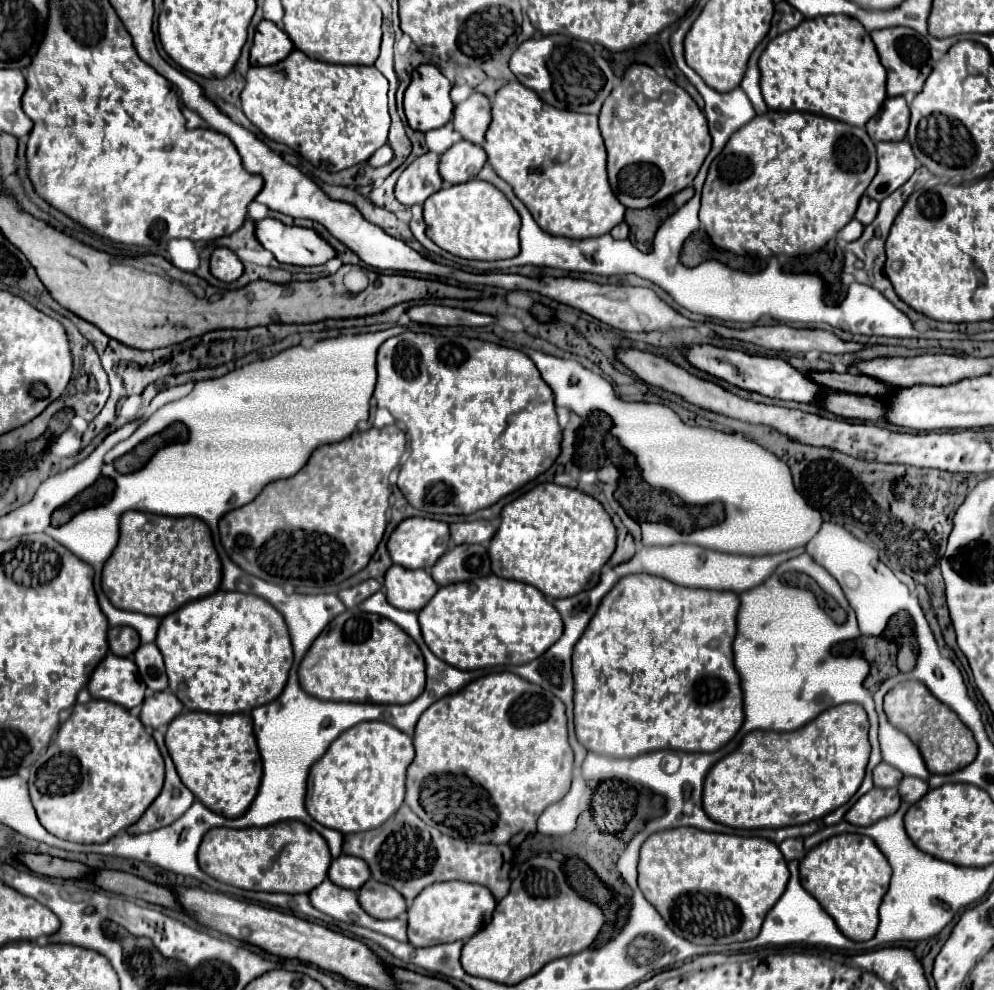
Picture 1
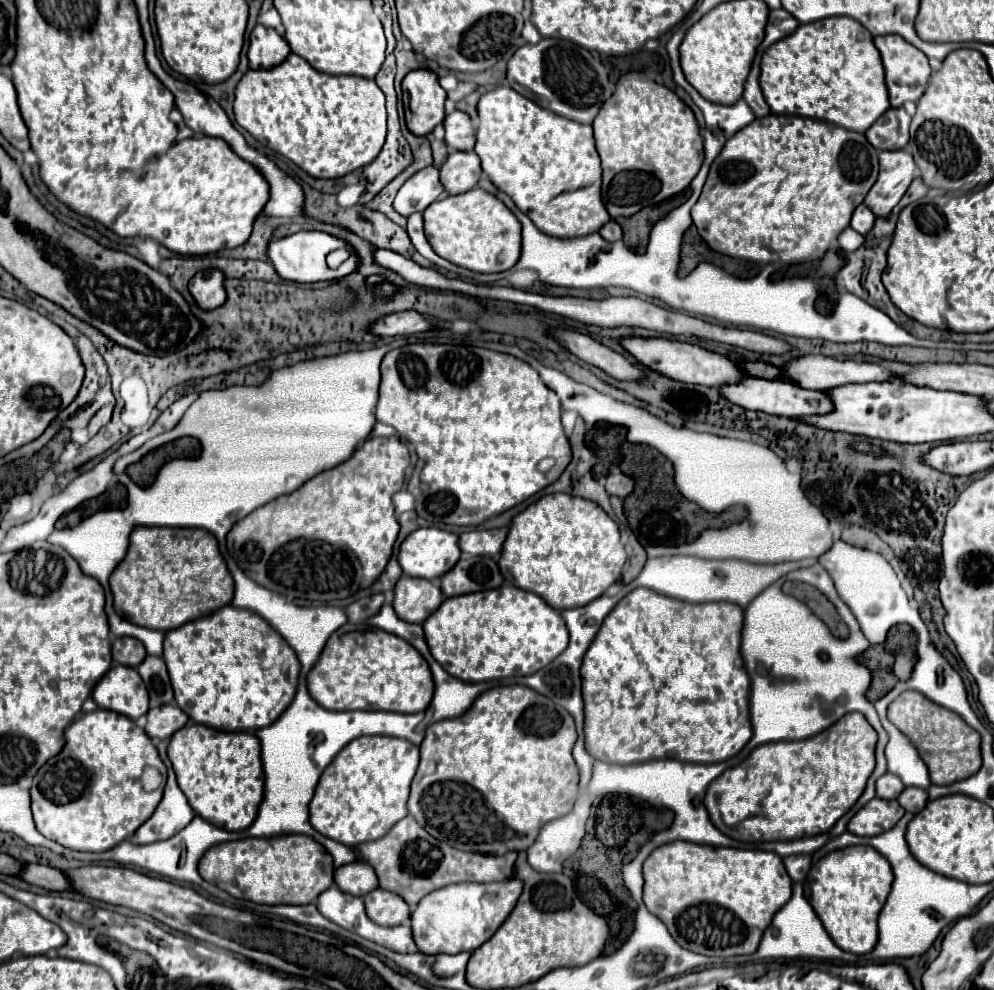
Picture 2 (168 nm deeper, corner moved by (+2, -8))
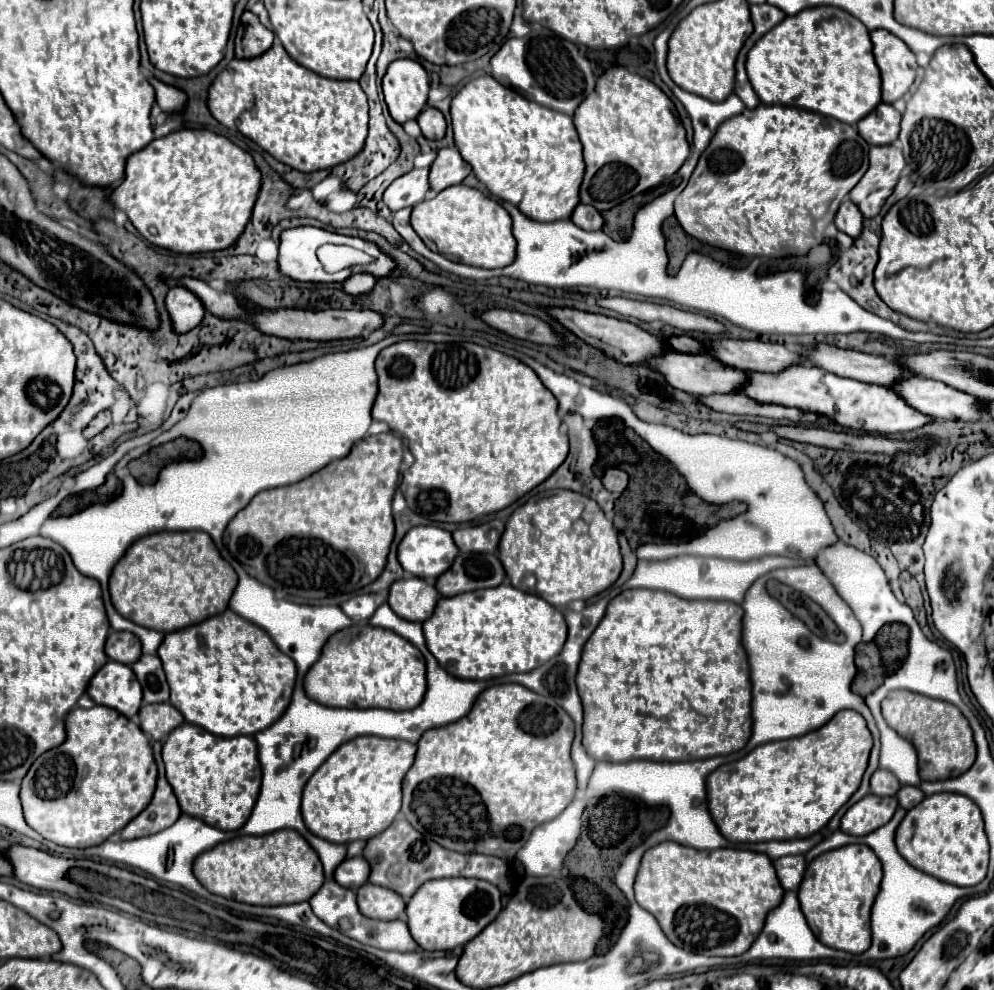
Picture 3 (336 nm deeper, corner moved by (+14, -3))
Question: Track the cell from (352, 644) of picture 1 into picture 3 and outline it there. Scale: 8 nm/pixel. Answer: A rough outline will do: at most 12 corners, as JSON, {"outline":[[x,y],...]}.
{"outline":[[354,624],[304,678],[332,708],[412,710],[422,652]]}

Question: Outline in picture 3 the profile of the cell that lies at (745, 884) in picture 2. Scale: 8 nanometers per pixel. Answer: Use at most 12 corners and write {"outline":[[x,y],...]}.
{"outline":[[650,848],[636,902],[678,948],[740,956],[784,896],[766,854]]}

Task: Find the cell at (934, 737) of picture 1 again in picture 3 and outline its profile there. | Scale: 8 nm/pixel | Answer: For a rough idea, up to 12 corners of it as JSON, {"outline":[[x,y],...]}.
{"outline":[[894,690],[890,728],[918,752],[922,780],[964,774],[972,728],[950,702]]}

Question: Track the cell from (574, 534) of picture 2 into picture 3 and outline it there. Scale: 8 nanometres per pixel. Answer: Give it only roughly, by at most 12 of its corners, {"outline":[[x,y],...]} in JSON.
{"outline":[[596,500],[516,508],[498,558],[556,608],[612,586],[622,556]]}

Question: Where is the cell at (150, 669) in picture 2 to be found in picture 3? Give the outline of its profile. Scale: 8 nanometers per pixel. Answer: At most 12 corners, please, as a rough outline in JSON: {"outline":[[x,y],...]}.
{"outline":[[158,656],[132,666],[144,704],[168,702],[170,690]]}

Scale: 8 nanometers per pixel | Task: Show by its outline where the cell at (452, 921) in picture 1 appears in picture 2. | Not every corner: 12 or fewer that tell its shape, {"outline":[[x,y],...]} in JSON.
{"outline":[[456,883],[412,911],[426,955],[474,951],[522,893],[502,883]]}

